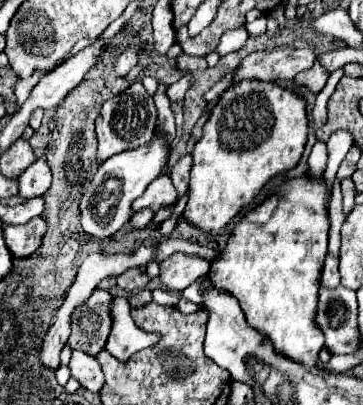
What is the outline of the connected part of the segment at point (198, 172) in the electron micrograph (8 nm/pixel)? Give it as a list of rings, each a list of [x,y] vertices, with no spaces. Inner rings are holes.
[[[250,80],[228,88],[220,96],[220,102],[214,106],[204,126],[204,134],[192,150],[194,166],[184,218],[202,232],[222,234],[224,228],[232,222],[232,218],[238,216],[274,176],[284,174],[298,164],[304,152],[306,134],[308,134],[306,102],[292,90],[286,90],[270,82],[250,82]]]

